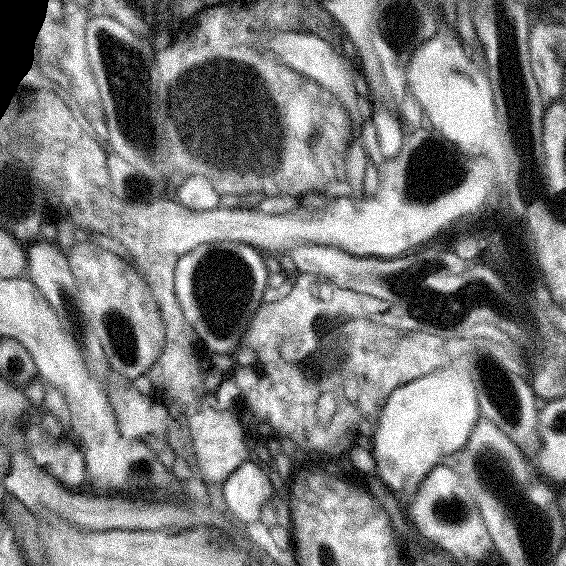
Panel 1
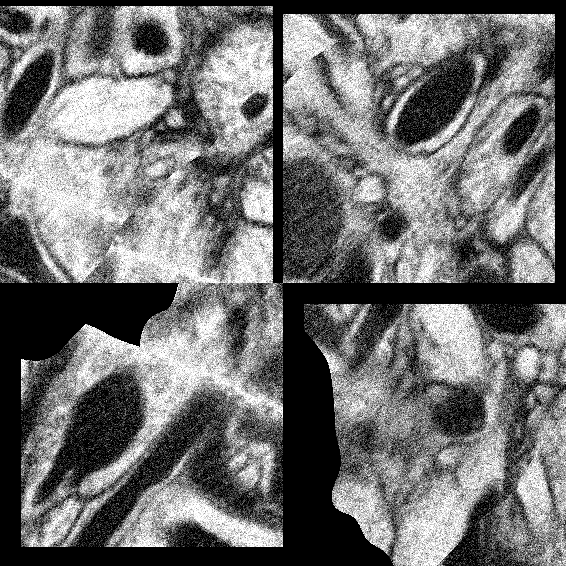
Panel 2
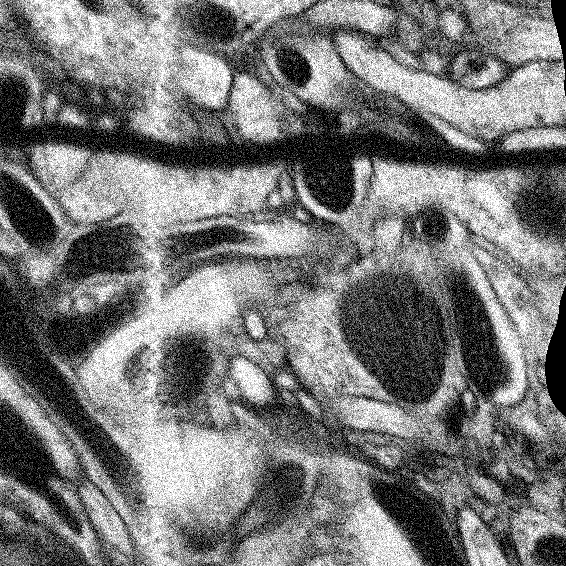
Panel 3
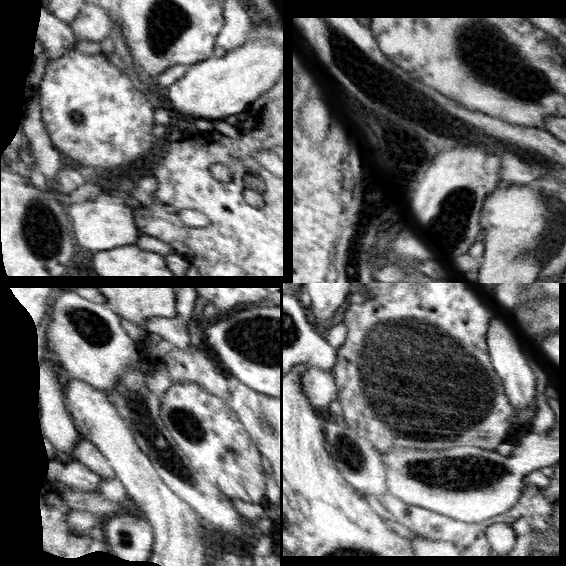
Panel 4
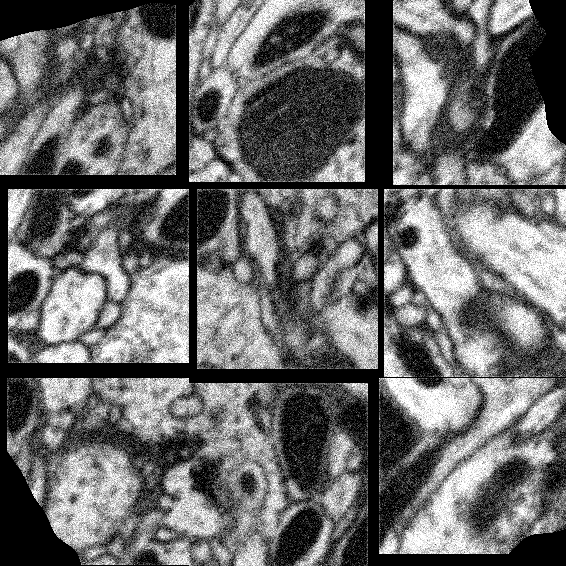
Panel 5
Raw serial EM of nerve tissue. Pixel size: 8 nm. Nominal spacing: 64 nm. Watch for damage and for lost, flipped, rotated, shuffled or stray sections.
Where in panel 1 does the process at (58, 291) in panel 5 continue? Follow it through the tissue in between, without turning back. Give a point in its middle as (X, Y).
(221, 442)

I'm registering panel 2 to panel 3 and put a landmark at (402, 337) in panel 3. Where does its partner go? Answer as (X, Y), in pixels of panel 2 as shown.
(298, 220)

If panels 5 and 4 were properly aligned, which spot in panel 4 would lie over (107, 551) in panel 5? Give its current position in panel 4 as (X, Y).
(99, 50)

